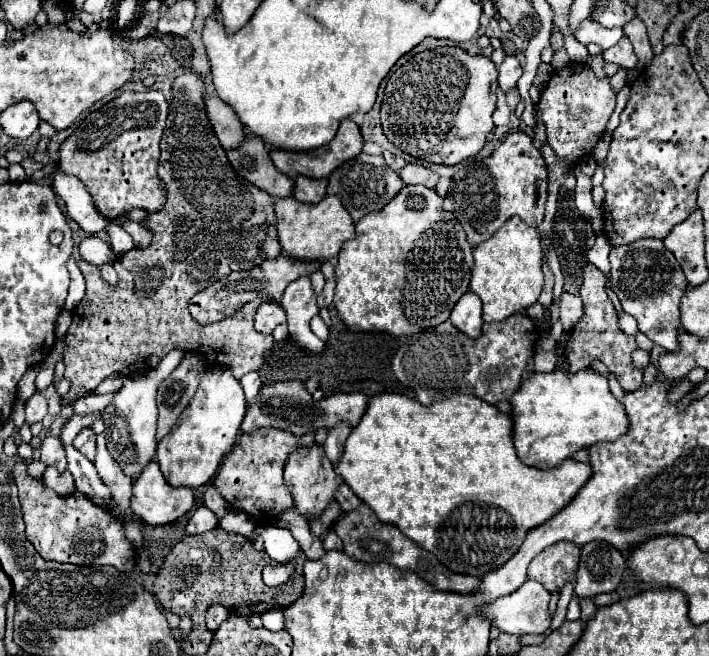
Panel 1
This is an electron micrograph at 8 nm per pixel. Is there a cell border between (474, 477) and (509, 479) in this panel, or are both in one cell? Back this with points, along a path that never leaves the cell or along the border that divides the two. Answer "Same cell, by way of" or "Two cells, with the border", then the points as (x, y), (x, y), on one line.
Same cell, by way of (492, 483)

